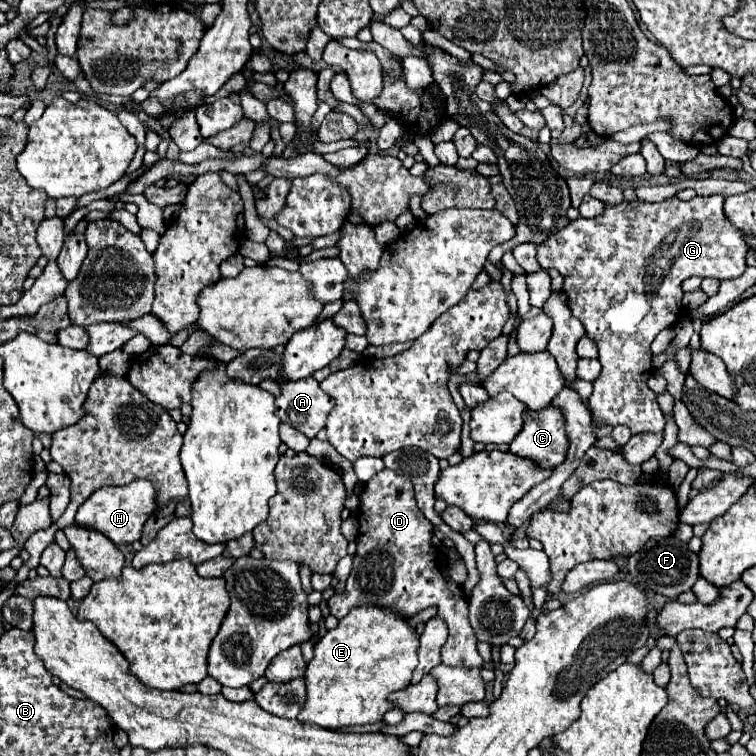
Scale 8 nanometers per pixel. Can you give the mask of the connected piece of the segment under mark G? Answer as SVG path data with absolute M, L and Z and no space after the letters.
M712 195L712 197L694 197L690 201L680 201L678 197L670 197L662 203L646 203L646 201L640 201L640 199L634 199L634 201L622 201L618 205L610 205L606 203L604 205L604 211L598 215L598 217L592 217L592 219L576 219L576 221L570 221L568 227L564 227L564 231L556 231L556 235L550 235L540 247L538 247L538 263L542 269L556 269L562 277L564 277L564 291L568 295L568 305L572 309L572 315L576 319L582 321L584 329L586 329L586 337L596 341L598 345L598 351L600 351L600 363L602 363L602 373L600 377L594 381L594 393L592 397L588 399L588 407L592 409L592 417L594 417L594 427L602 425L602 423L610 423L612 427L614 425L626 425L632 429L632 433L658 433L664 429L664 415L662 411L658 409L658 401L656 401L656 395L648 389L646 381L650 377L650 359L652 359L652 351L650 351L650 343L654 341L654 337L662 331L662 329L668 329L668 327L674 327L678 323L678 319L684 317L684 307L682 307L682 297L684 297L684 291L682 291L682 281L692 277L692 275L698 275L698 277L716 277L716 279L732 279L732 277L740 277L746 269L746 253L748 253L748 245L744 241L744 235L742 231L736 231L736 227L732 227L732 223L728 223L728 217L724 215L724 195Z

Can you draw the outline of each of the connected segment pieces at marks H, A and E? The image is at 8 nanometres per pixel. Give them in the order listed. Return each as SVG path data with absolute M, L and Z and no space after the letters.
M138 479L138 481L132 481L130 485L122 485L122 487L98 489L92 497L88 497L80 505L80 509L76 513L76 523L104 533L116 545L128 545L142 537L144 523L148 521L150 515L156 513L156 509L158 509L158 491L154 491L150 481Z
M314 377L282 383L282 395L276 397L276 415L308 439L314 439L326 427L332 411L332 397L326 395Z
M362 605L354 607L344 619L340 619L336 629L330 629L316 645L314 645L314 659L308 663L306 669L306 687L308 697L306 705L298 715L298 721L312 723L329 729L346 728L348 725L368 725L368 723L380 723L384 713L392 709L396 703L388 699L390 693L404 689L410 679L412 671L418 663L418 645L420 639L416 635L416 629L408 625L408 617L376 607L376 605Z

